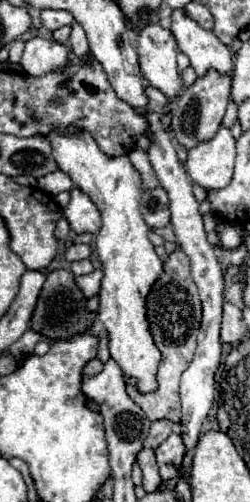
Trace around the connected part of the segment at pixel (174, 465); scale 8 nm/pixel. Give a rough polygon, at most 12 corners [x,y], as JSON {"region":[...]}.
{"region":[[170,434],[156,460],[164,480],[178,478],[186,446],[180,434]]}

